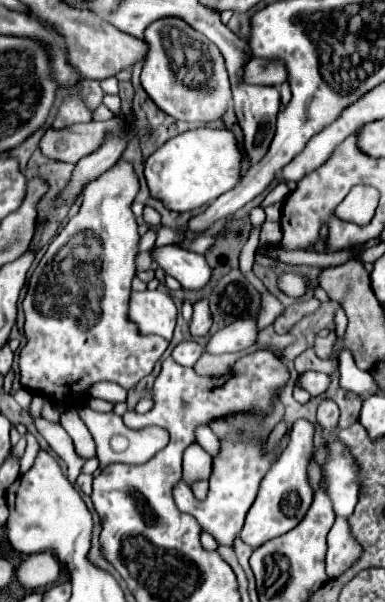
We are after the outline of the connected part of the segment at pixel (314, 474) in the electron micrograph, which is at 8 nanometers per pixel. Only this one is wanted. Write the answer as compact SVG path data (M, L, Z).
M310 456L310 462L308 462L308 482L312 486L314 492L318 492L318 486L320 486L320 468L314 460L314 456Z

